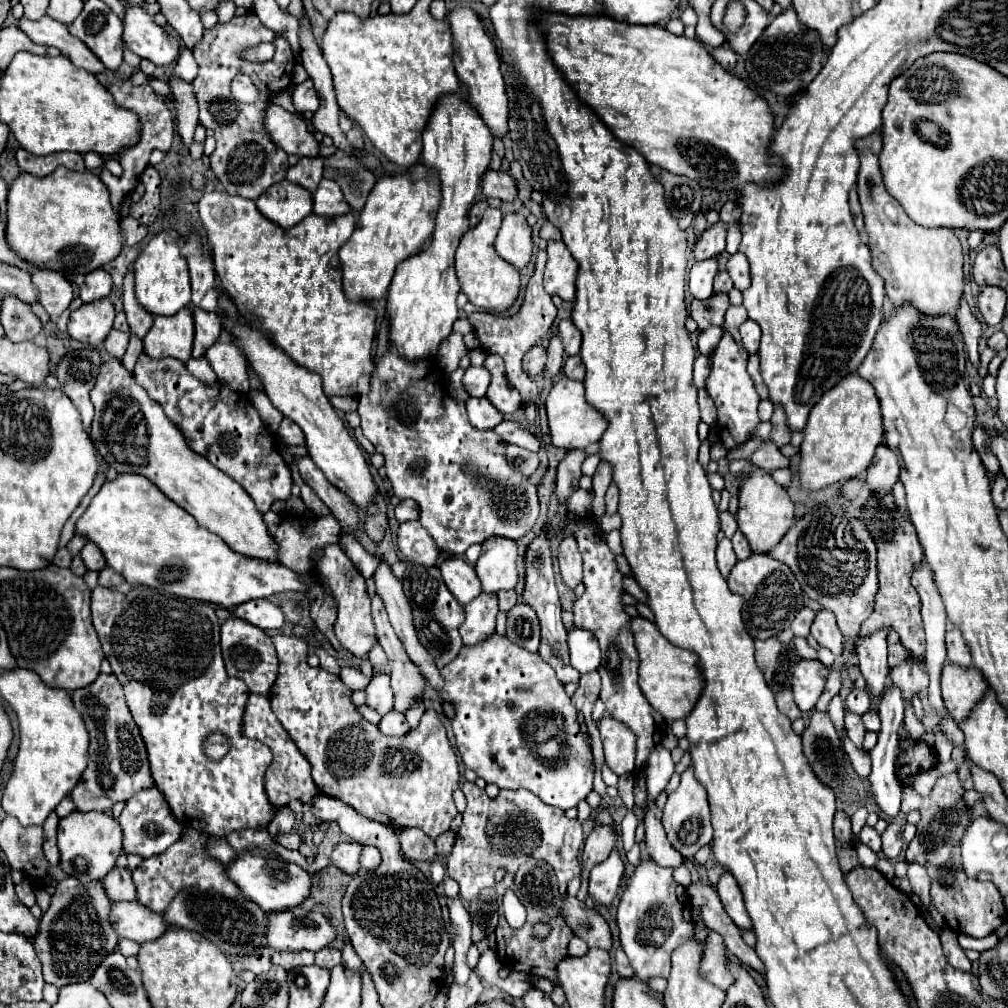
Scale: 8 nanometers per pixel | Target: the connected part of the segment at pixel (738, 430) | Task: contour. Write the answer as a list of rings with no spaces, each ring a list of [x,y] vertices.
[[[723,333],[723,339],[719,341],[719,345],[715,347],[713,355],[711,355],[711,373],[707,377],[705,383],[715,407],[717,407],[717,425],[721,425],[719,429],[719,437],[721,443],[725,445],[725,449],[735,449],[745,445],[753,431],[761,425],[757,407],[759,407],[759,395],[755,391],[755,385],[747,373],[747,353],[735,343],[735,339],[731,337],[731,333]]]

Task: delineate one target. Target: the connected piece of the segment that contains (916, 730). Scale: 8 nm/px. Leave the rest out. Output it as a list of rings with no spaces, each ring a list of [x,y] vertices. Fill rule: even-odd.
[[[905,703],[904,727],[910,739],[916,741],[924,733],[923,724],[917,719],[912,704]]]

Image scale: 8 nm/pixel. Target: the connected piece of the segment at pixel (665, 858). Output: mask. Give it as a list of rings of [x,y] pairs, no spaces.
[[[657,805],[645,807],[643,819],[645,819],[645,827],[647,827],[645,847],[647,847],[647,853],[649,853],[651,861],[655,861],[661,867],[669,867],[669,869],[681,867],[685,861],[671,847],[671,843],[665,837],[665,831],[663,831],[663,825],[661,825],[661,809]]]

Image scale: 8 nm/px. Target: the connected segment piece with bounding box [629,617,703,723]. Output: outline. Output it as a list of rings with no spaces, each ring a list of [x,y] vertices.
[[[633,617],[629,625],[639,651],[639,687],[643,695],[665,717],[667,723],[683,719],[703,689],[703,679],[697,669],[697,655],[669,643],[649,619]]]

